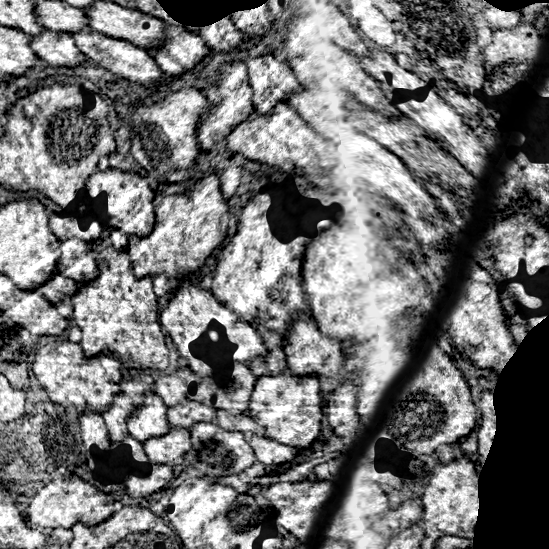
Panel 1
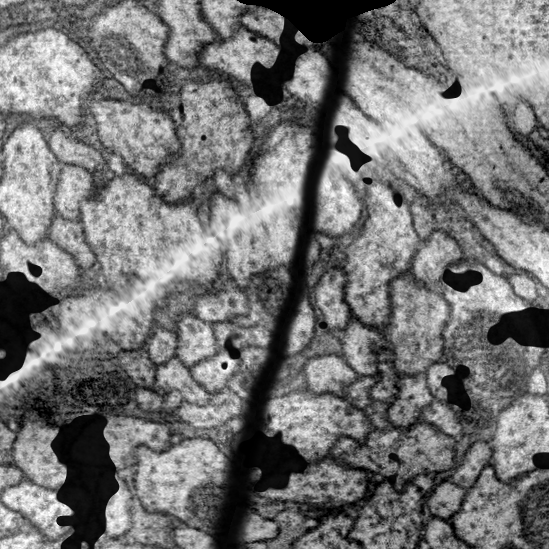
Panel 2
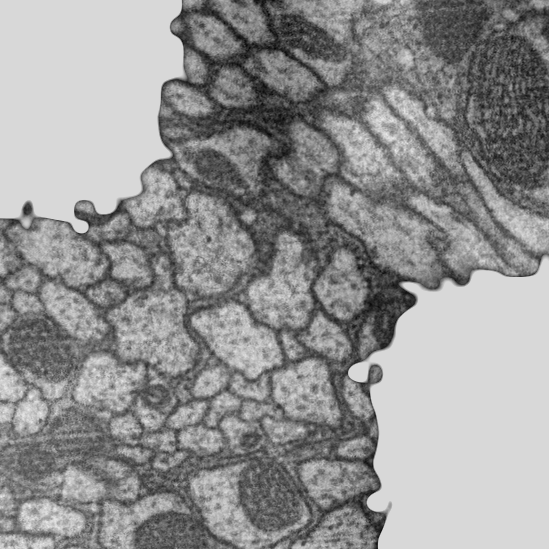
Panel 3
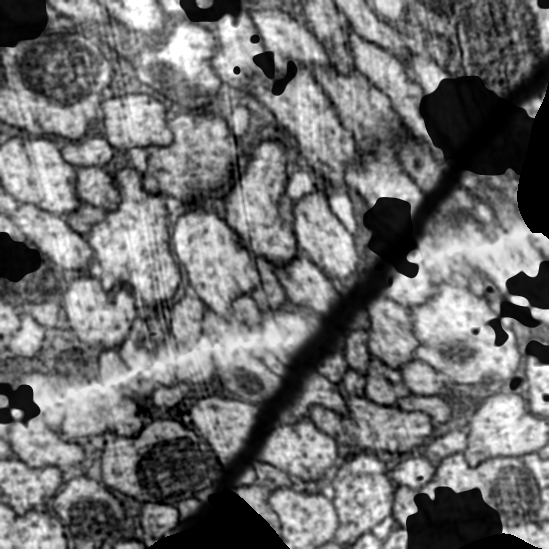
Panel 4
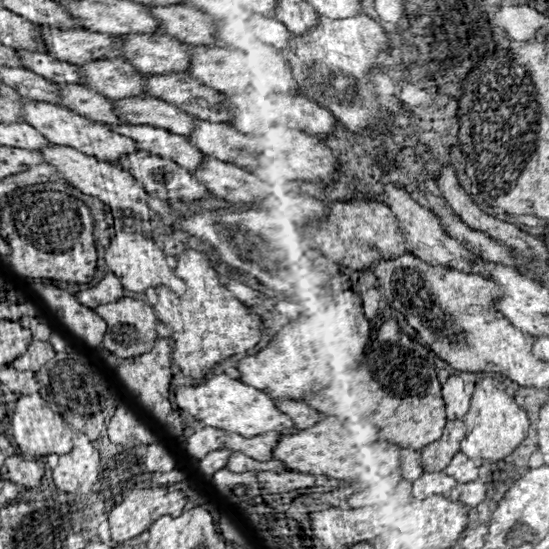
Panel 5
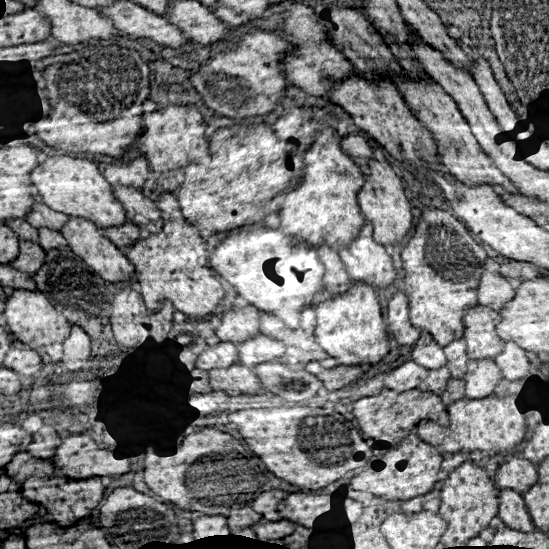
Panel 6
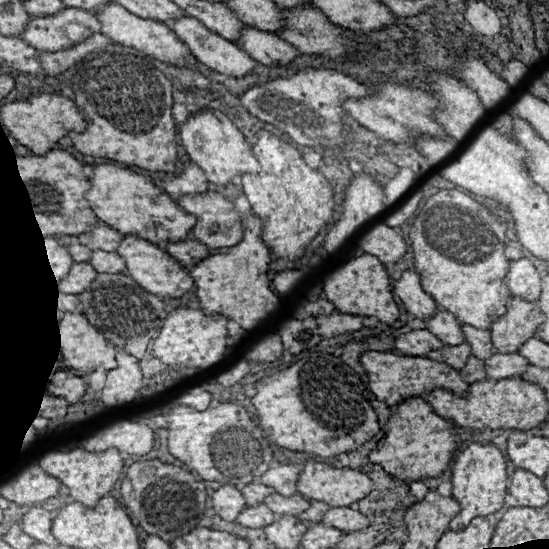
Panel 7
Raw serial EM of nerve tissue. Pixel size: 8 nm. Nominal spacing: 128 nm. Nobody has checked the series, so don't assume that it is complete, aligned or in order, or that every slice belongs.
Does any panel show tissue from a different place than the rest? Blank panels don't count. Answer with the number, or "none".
none

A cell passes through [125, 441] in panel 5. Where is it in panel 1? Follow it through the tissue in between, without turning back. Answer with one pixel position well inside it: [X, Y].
[70, 377]

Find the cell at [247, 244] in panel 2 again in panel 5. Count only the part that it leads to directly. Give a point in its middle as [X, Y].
[224, 403]

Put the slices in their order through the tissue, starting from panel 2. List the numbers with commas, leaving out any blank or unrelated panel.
2, 1, 4, 6, 3, 7, 5

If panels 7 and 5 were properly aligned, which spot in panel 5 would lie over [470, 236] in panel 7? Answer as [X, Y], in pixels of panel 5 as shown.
[407, 358]

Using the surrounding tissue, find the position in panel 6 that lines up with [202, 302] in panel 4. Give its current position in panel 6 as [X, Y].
[249, 299]

